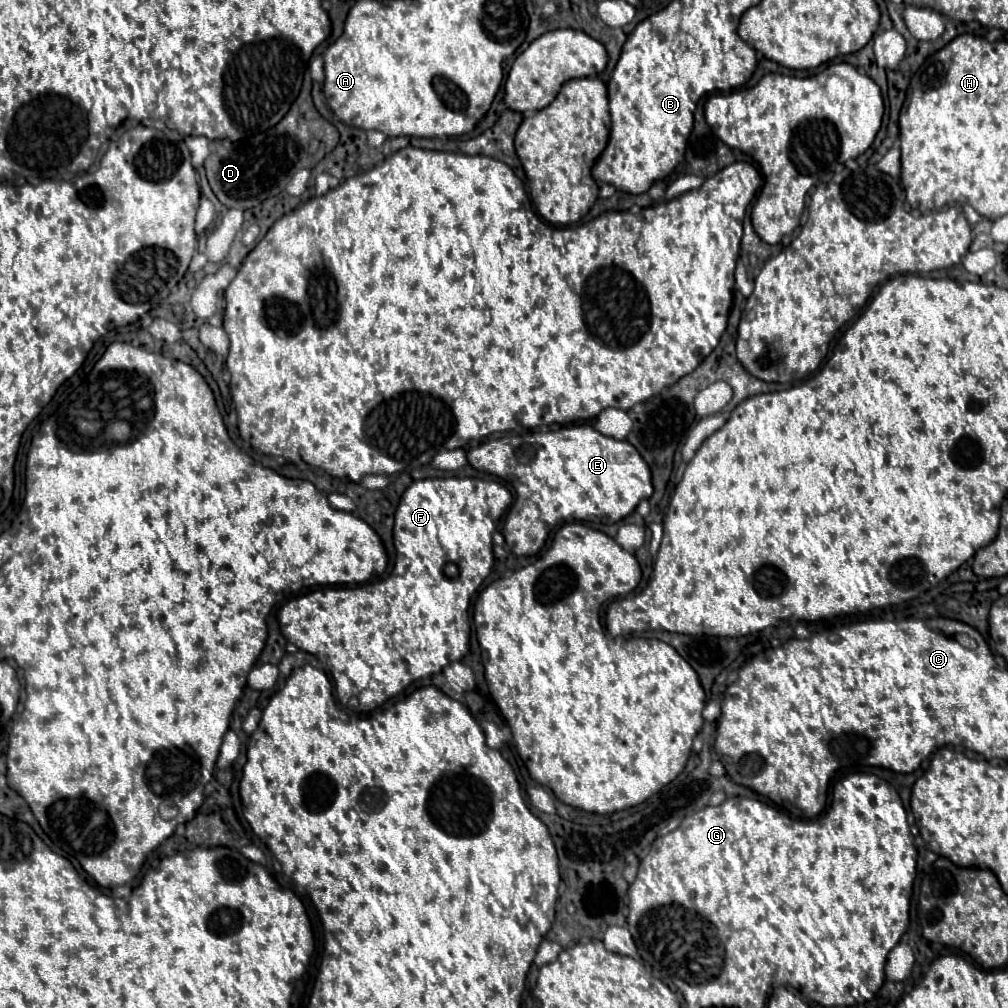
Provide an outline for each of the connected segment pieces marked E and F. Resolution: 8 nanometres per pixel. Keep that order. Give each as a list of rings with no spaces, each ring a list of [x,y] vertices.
[[[589,424],[563,426],[553,432],[533,432],[527,438],[503,436],[497,440],[485,440],[477,448],[467,452],[467,460],[473,468],[489,472],[505,482],[513,484],[515,502],[509,510],[503,526],[503,536],[511,552],[517,556],[533,556],[549,538],[551,530],[569,522],[595,522],[595,524],[615,524],[635,512],[643,498],[651,498],[651,470],[641,458],[637,448],[629,442],[607,438]]]
[[[427,478],[427,480],[419,480],[413,482],[405,494],[401,496],[399,508],[395,512],[395,528],[393,528],[393,540],[395,540],[395,548],[397,548],[397,560],[395,560],[395,568],[393,572],[383,578],[381,582],[369,582],[369,584],[361,584],[361,586],[353,586],[353,588],[319,588],[315,592],[309,592],[305,596],[297,596],[293,600],[289,600],[283,608],[279,610],[278,621],[281,632],[291,644],[295,644],[297,648],[315,654],[323,664],[327,664],[327,668],[331,670],[333,676],[337,674],[345,674],[351,680],[353,686],[353,696],[359,698],[359,711],[368,713],[379,706],[383,706],[387,700],[395,698],[397,694],[401,694],[411,682],[433,676],[433,674],[441,674],[445,666],[449,666],[451,662],[461,660],[467,652],[469,652],[469,634],[471,634],[471,624],[469,624],[469,606],[471,606],[471,598],[477,592],[477,588],[483,584],[483,580],[489,576],[491,568],[493,568],[493,532],[497,528],[497,522],[501,520],[501,516],[507,512],[507,508],[511,506],[513,497],[511,492],[500,482],[495,480],[484,480],[479,478]]]

